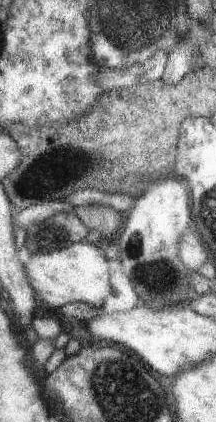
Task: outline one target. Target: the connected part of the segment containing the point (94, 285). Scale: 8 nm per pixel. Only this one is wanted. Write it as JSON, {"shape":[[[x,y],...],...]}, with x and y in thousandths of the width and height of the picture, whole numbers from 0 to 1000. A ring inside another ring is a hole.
{"shape":[[[361,571],[273,590],[171,590],[102,604],[111,654],[162,709],[236,735],[273,735],[282,725],[338,716],[398,716],[449,732],[468,730],[481,711],[509,706],[514,692],[495,616],[472,602],[472,583]]]}

